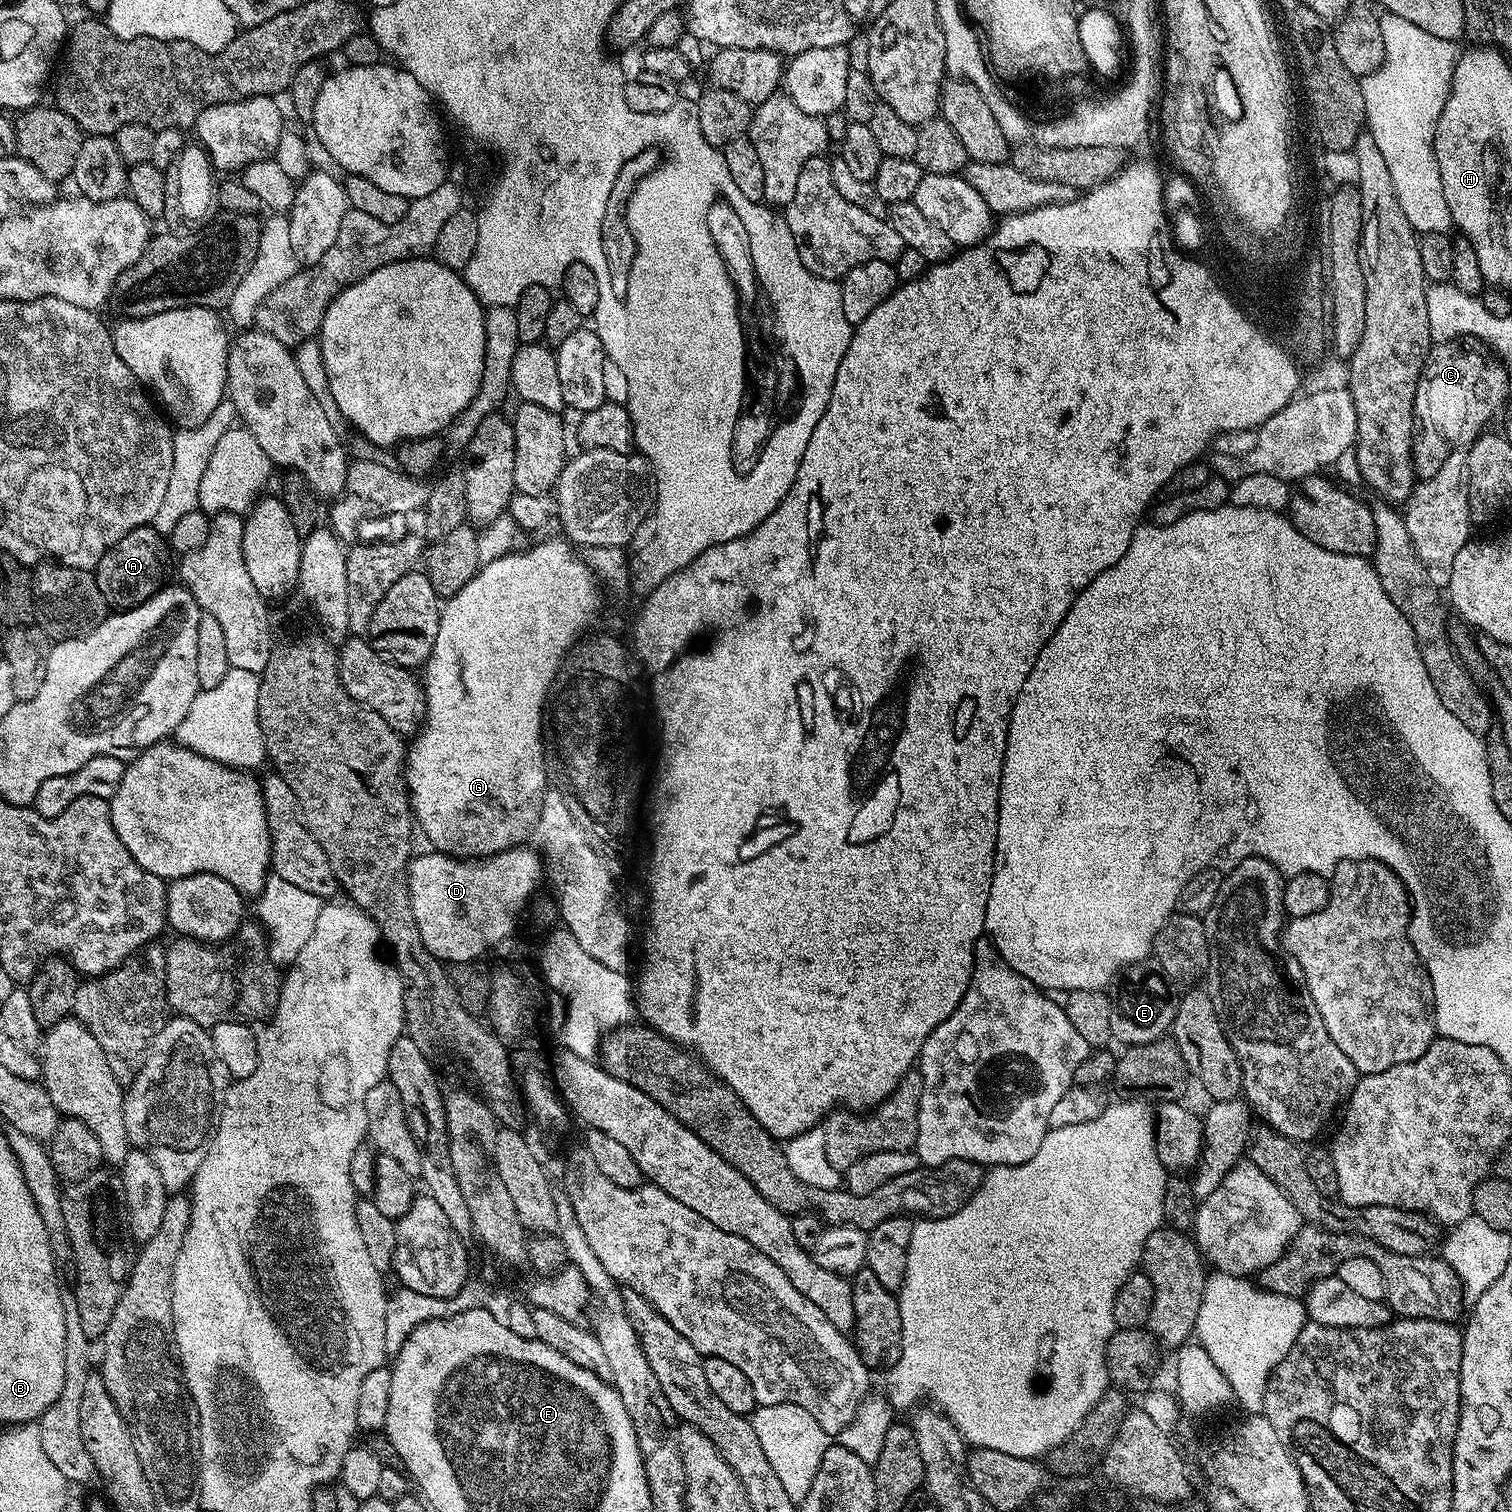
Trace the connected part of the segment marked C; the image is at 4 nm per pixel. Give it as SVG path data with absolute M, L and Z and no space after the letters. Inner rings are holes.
M1440 342L1428 351L1424 369L1414 394L1416 430L1412 441L1412 465L1421 481L1431 481L1442 462L1468 445L1485 431L1484 424L1505 407L1509 369L1495 359L1475 356L1452 342Z

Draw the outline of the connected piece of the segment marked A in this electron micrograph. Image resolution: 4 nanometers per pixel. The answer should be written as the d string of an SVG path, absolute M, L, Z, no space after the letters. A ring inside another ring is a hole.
M153 527L130 530L126 538L110 546L110 550L106 550L106 554L102 554L102 558L97 562L94 575L98 582L98 590L102 590L113 609L136 608L165 587L164 575L168 572L168 556L170 557L170 548L165 537Z

